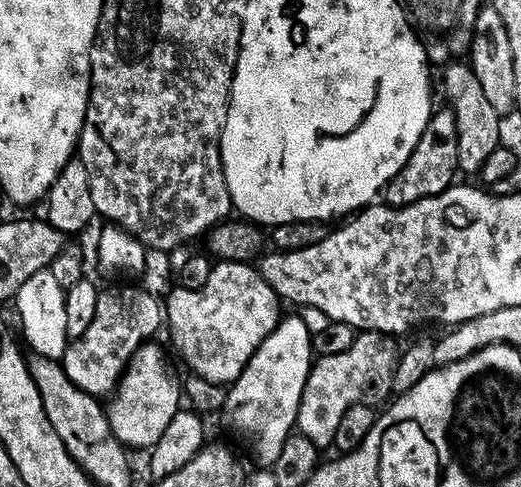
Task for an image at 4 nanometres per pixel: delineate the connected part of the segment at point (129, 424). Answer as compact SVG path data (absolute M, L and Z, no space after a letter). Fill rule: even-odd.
M145 342L132 355L132 360L120 378L118 391L111 397L110 403L106 408L108 421L118 442L129 450L151 450L176 412L182 408L181 385L178 380L176 384L172 368L156 342Z

